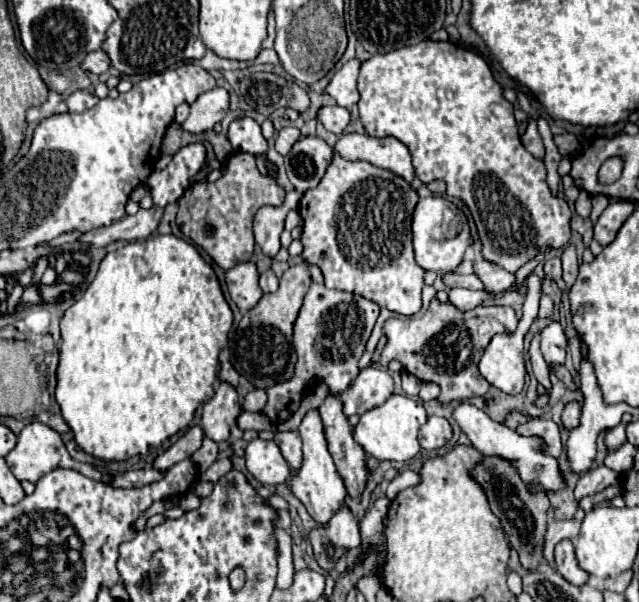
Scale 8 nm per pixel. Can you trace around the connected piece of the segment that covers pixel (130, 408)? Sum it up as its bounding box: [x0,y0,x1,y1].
[57,234,233,460]

